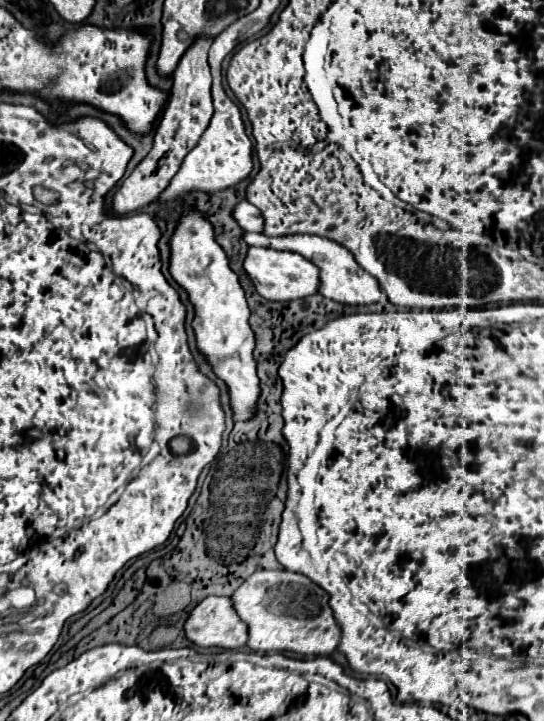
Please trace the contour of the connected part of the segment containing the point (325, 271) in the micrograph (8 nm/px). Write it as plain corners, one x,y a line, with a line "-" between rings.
244,233
242,239
248,245
256,245
256,247
272,247
278,251
294,251
294,253
300,253
302,257
306,257
308,261
312,261
320,269
318,293
324,295
326,299
332,299
336,303
346,303
346,305
370,305
370,303
378,303
378,301
386,299
380,291
378,281
372,275
366,275
366,271
362,271
362,267
358,267
358,263
350,255
350,251
342,249
342,245
338,245
326,237
320,237
320,235
268,237
264,233

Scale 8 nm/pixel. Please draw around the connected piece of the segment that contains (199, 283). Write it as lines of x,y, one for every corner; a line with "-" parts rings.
186,209
182,213
168,245
170,245
170,275
188,293
188,299
194,305
192,329
194,329
194,335
196,335
196,349
206,359
206,363
212,367
214,375
226,383
228,397
230,397
230,409
232,409
232,421
234,423
250,421
258,411
258,397
260,397
258,383
260,381
258,381
258,375
256,375
256,361
252,357
254,333
248,325
250,309
248,309
248,303
244,299
244,291
238,283
238,275
228,267
228,257
222,251
222,247
216,243
212,225
196,209

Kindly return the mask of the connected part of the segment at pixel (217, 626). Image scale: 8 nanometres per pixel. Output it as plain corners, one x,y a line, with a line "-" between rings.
206,597
184,623
188,641
198,647
240,649
246,645
246,625
230,607
228,597

